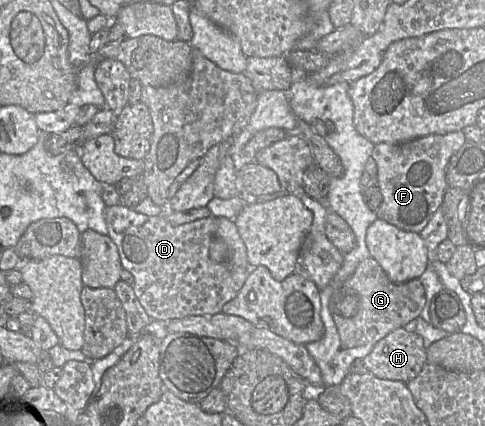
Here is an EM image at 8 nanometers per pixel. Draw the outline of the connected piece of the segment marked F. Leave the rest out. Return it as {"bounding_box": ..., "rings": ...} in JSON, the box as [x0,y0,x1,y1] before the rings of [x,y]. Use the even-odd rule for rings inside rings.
{"bounding_box":[372,130,467,233],"rings":[[[462,130],[444,135],[432,134],[408,142],[391,144],[374,144],[372,158],[377,165],[377,186],[383,200],[378,209],[377,217],[394,225],[395,227],[413,233],[420,233],[428,224],[433,214],[441,207],[446,183],[446,168],[454,153],[456,153],[467,141]]]}

